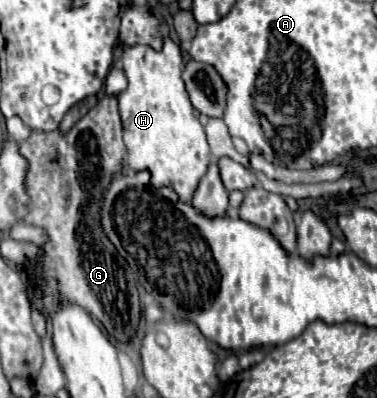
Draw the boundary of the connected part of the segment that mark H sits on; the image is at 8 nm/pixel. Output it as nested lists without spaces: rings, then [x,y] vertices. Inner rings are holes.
[[[165,38],[161,52],[153,50],[151,46],[125,48],[121,66],[129,80],[127,90],[119,94],[119,114],[121,114],[121,122],[123,122],[123,140],[127,146],[127,166],[133,172],[147,170],[151,174],[151,184],[155,184],[155,188],[169,186],[177,192],[177,196],[185,204],[191,204],[195,188],[199,186],[199,180],[207,174],[207,168],[213,162],[213,156],[211,156],[209,144],[205,140],[205,130],[203,130],[199,118],[193,114],[191,100],[185,92],[185,84],[181,78],[183,60],[181,60],[179,46],[175,42],[171,42],[169,38]]]

